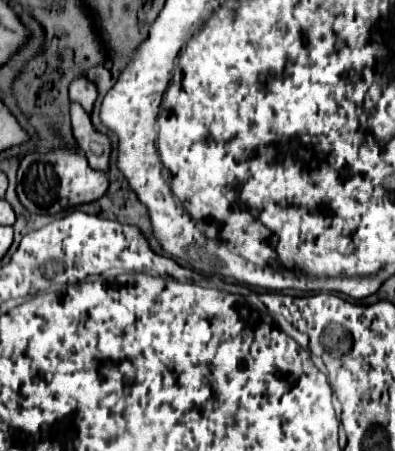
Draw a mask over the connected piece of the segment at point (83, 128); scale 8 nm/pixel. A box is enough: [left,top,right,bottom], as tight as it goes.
[70,102,112,172]

